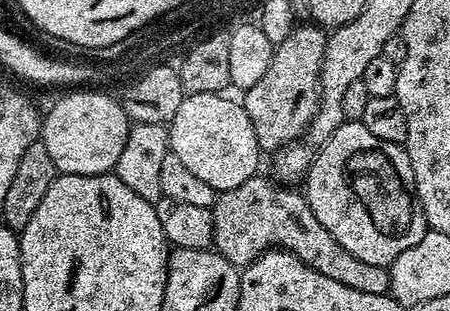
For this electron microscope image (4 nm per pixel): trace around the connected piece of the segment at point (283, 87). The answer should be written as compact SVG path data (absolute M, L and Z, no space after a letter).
M299 24L284 43L276 46L268 71L264 71L253 87L245 90L243 97L246 98L241 98L240 103L245 107L248 119L252 119L252 131L256 131L259 150L277 151L297 142L301 138L298 136L309 130L318 110L318 76L322 70L328 33L317 24L309 24Z

